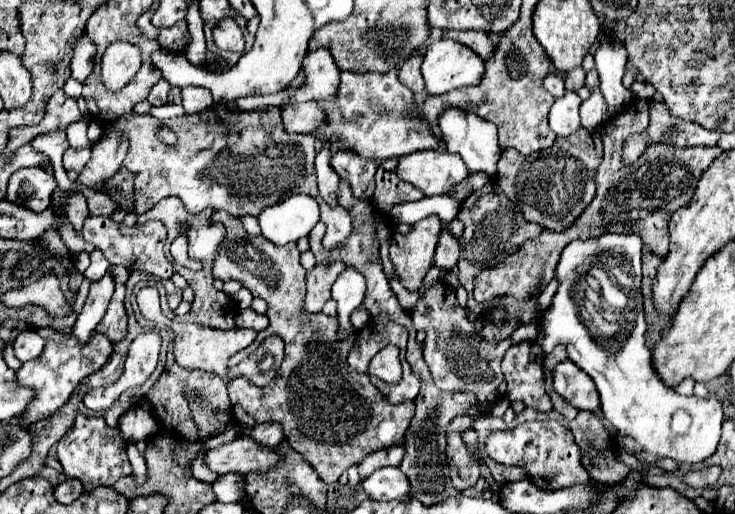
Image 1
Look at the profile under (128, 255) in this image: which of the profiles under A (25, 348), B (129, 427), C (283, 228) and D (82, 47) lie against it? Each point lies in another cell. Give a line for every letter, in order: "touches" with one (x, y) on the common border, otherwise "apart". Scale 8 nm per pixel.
A: apart
B: apart
C: apart
D: apart

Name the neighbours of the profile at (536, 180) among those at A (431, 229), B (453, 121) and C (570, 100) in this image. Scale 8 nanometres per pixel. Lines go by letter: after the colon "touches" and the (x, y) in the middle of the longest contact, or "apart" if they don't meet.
A: apart
B: touches (497, 164)
C: touches (569, 134)

